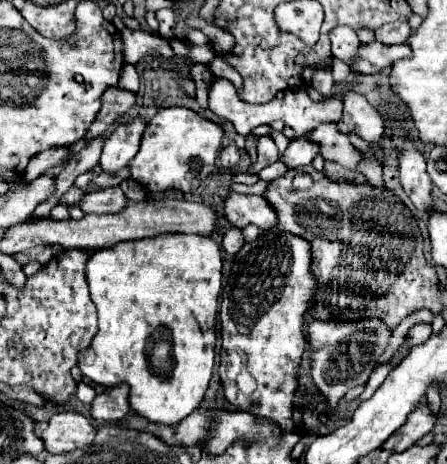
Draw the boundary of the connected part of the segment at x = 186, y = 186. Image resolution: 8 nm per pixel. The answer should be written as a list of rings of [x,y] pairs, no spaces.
[[[163,108],[147,124],[141,138],[141,148],[129,162],[131,180],[139,182],[147,192],[193,192],[213,172],[221,140],[223,130],[219,124],[205,120],[187,108]]]

